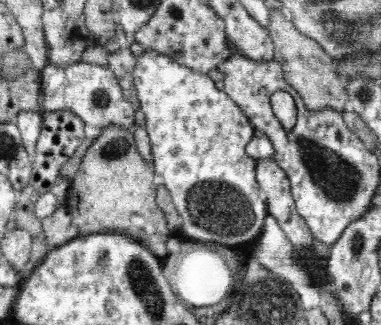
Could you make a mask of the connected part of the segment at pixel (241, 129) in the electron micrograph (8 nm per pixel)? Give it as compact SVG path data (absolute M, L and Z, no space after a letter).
M148 47L137 60L133 78L141 103L139 116L148 132L154 174L163 176L163 184L180 214L180 236L227 246L239 242L250 245L259 236L268 215L267 202L255 175L257 163L246 153L246 144L254 136L253 123L224 89L217 88L209 75L182 66Z

